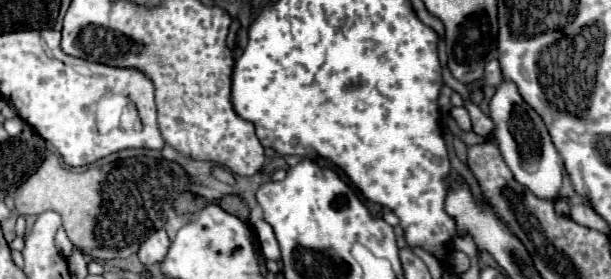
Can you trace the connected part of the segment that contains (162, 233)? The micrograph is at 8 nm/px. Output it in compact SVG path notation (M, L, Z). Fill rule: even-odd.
M156 230L146 242L142 242L140 246L140 262L162 262L166 256L166 250L170 246L170 238L166 234L166 230Z

